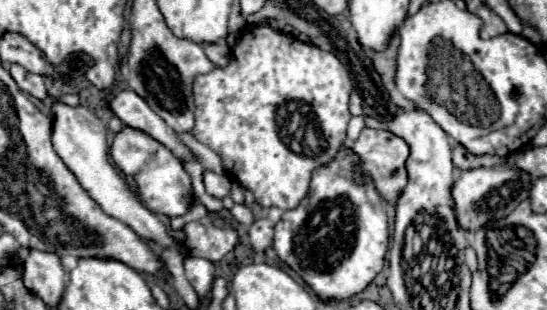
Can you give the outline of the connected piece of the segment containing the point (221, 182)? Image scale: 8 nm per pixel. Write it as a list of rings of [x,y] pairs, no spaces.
[[[204,172],[204,186],[206,186],[206,192],[214,198],[226,198],[230,194],[230,182],[226,176],[222,174],[216,174],[216,172]]]

